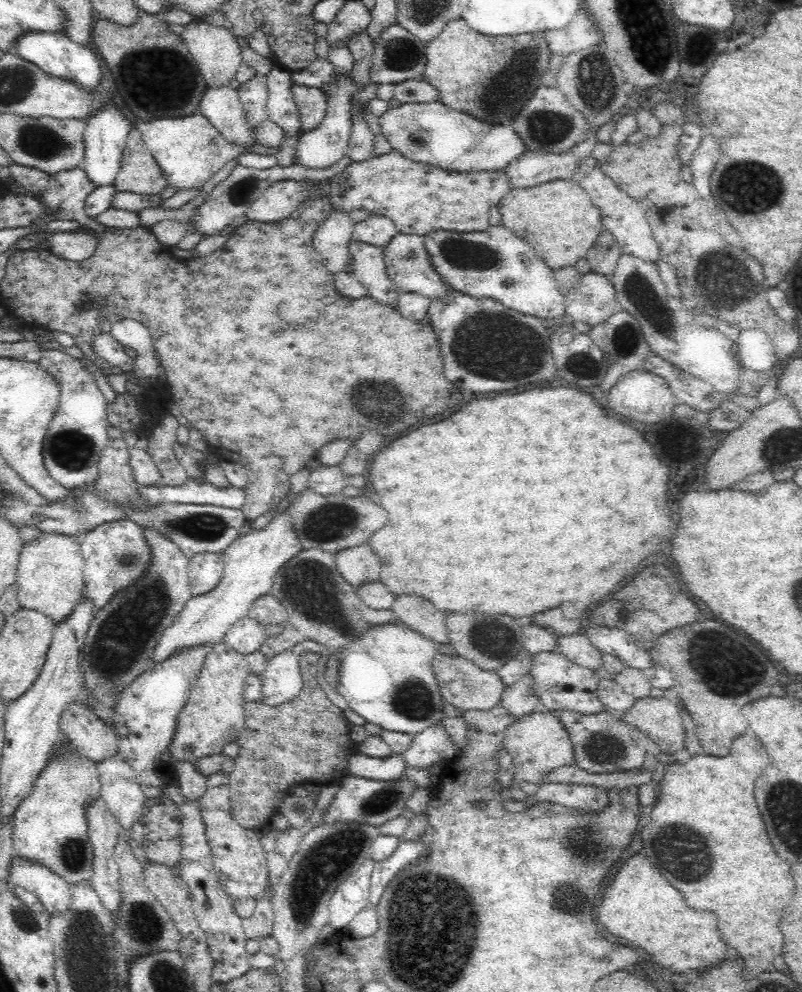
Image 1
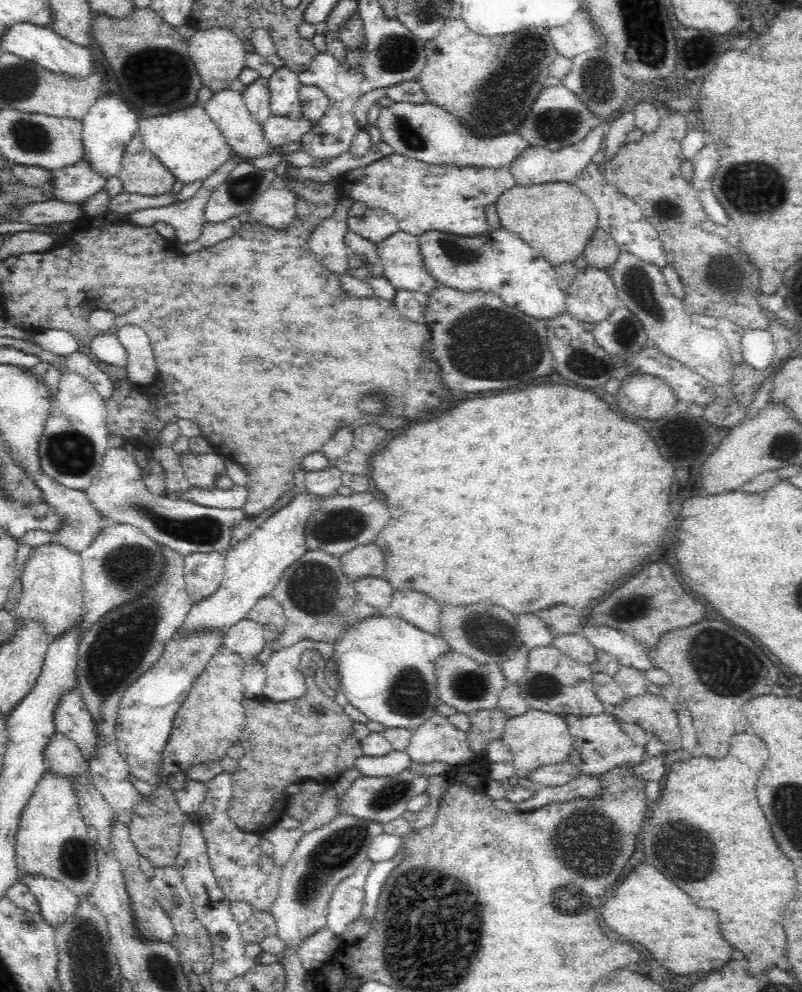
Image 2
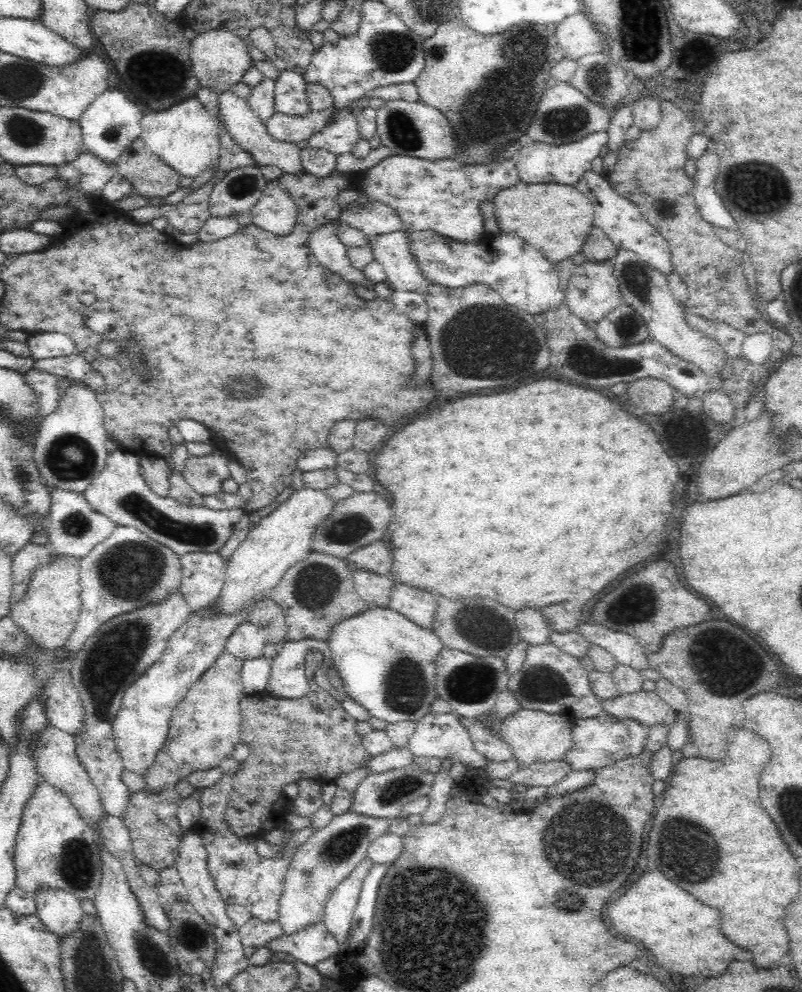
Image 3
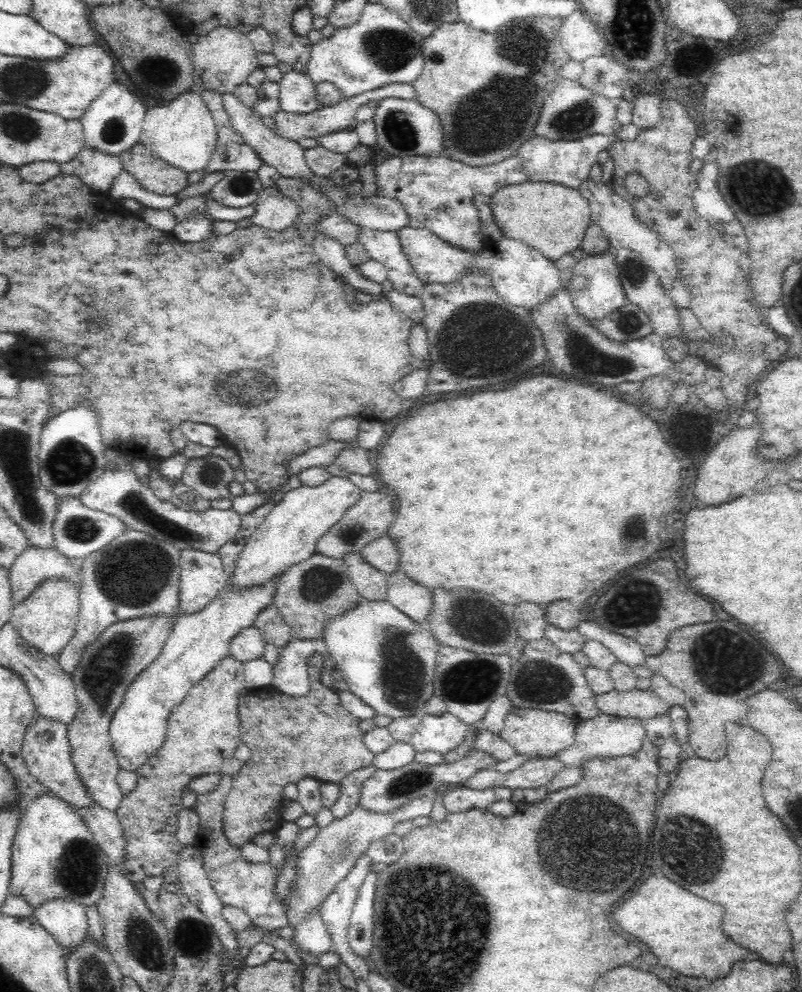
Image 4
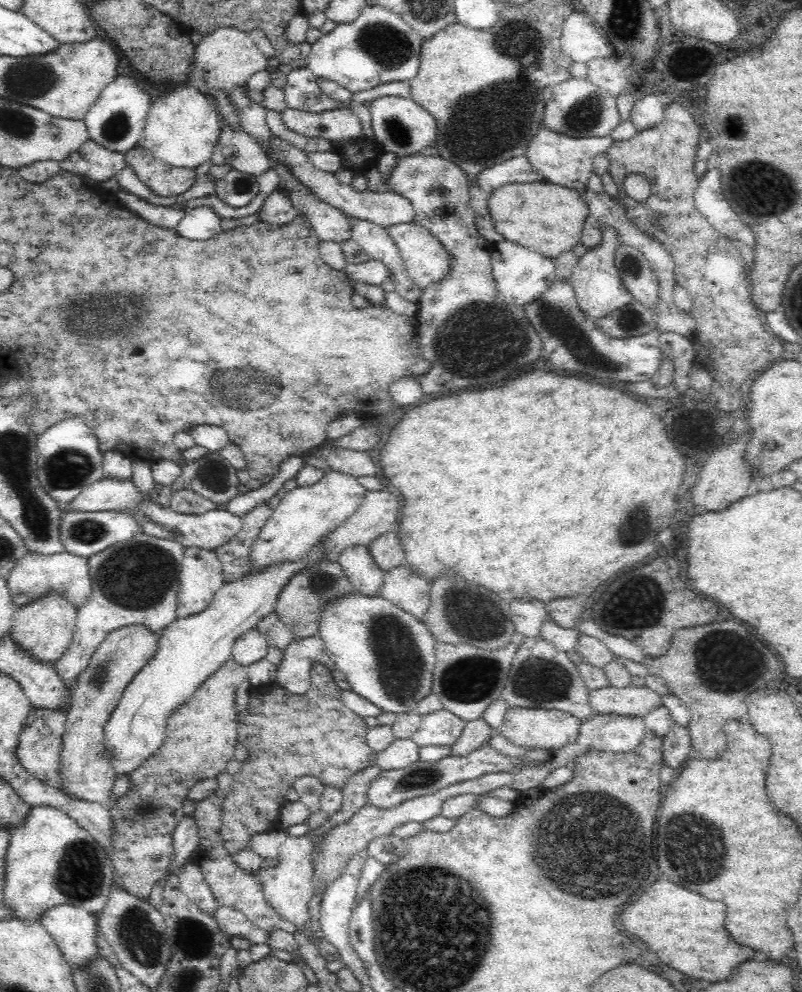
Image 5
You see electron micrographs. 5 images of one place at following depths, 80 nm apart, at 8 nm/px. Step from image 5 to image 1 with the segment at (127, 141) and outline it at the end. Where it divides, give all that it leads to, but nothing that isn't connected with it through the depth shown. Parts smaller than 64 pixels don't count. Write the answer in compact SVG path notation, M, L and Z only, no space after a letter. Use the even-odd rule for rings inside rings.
M110 106L110 108L104 108L102 111L90 114L90 117L86 118L85 123L86 128L83 138L85 157L81 168L84 169L86 177L94 183L94 188L108 184L112 185L120 170L122 152L128 132L134 126L116 106Z

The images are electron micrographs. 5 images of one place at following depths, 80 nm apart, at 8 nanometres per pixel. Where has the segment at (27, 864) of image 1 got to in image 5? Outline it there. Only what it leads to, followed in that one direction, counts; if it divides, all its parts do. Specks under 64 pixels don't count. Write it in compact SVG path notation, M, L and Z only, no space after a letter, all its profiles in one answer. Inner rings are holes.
M56 904L44 910L38 922L51 934L71 967L86 966L92 962L92 956L99 954L96 923L89 911L69 904Z

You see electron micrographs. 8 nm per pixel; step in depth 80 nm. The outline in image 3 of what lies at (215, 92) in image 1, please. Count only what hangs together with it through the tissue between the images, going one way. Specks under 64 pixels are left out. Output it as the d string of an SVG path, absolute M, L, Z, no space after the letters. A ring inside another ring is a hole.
M230 89L226 92L218 94L218 110L213 112L219 125L222 125L230 139L240 146L242 150L248 152L252 160L258 166L275 166L282 170L283 174L296 174L304 172L302 165L300 165L300 149L294 143L280 142L272 139L266 131L266 125L252 112L248 103L237 94L234 94Z

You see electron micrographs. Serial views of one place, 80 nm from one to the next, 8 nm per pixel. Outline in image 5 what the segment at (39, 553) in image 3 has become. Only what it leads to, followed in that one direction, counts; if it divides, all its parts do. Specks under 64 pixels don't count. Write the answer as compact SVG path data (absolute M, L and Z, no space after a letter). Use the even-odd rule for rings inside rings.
M28 551L24 558L18 560L6 578L13 604L17 607L24 606L24 604L44 596L46 592L55 590L61 592L62 596L79 607L92 592L86 560L87 558L74 556L66 551L56 552L56 554L38 554Z

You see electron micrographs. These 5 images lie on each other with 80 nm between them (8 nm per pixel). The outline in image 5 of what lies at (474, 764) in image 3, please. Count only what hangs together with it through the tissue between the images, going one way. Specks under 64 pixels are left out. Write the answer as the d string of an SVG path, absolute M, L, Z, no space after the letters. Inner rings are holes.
M448 710L432 712L421 716L421 724L414 732L412 740L418 748L423 746L442 746L450 748L457 740L467 722Z

